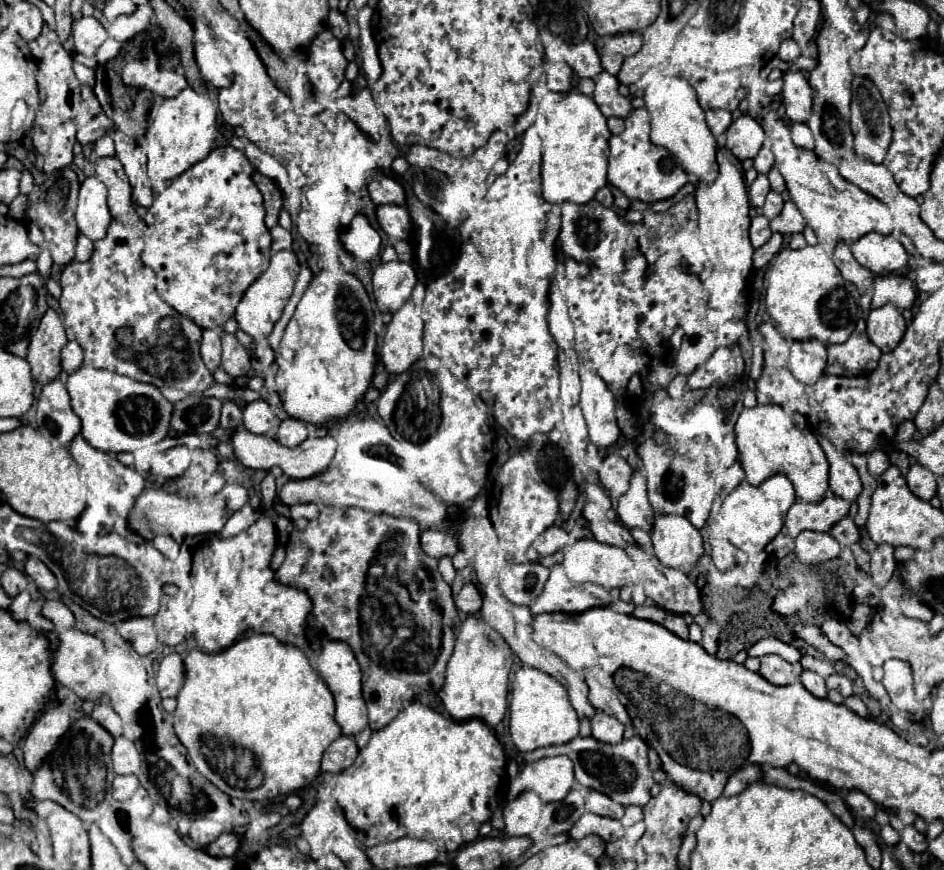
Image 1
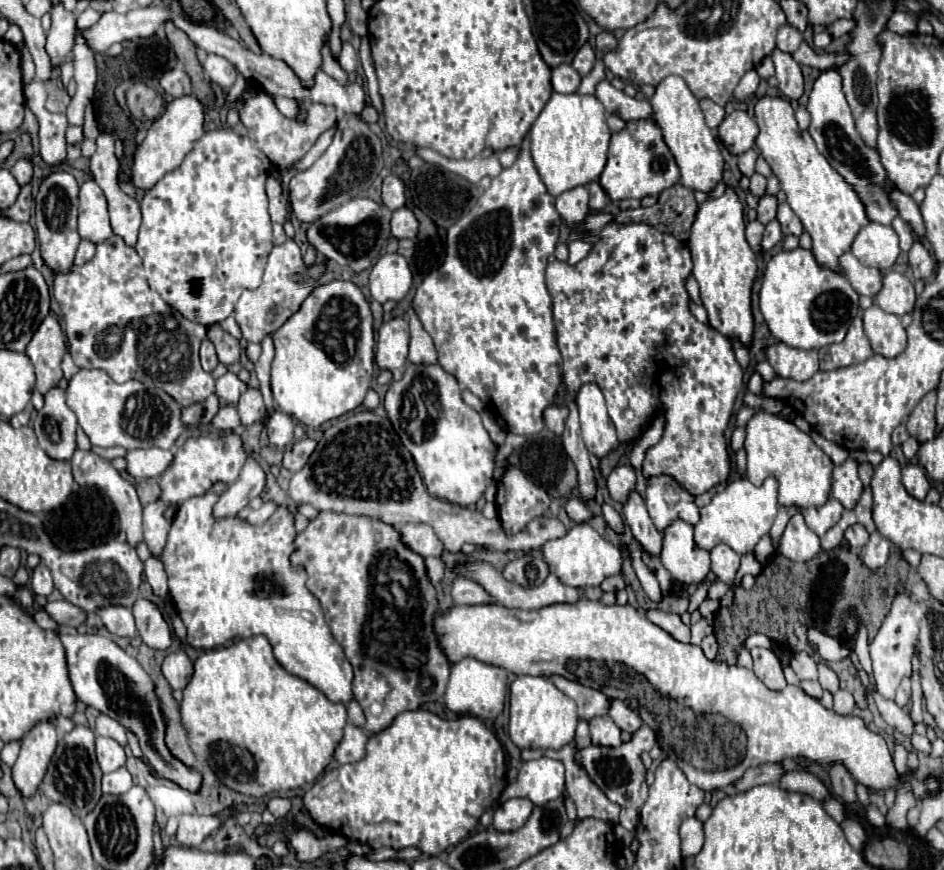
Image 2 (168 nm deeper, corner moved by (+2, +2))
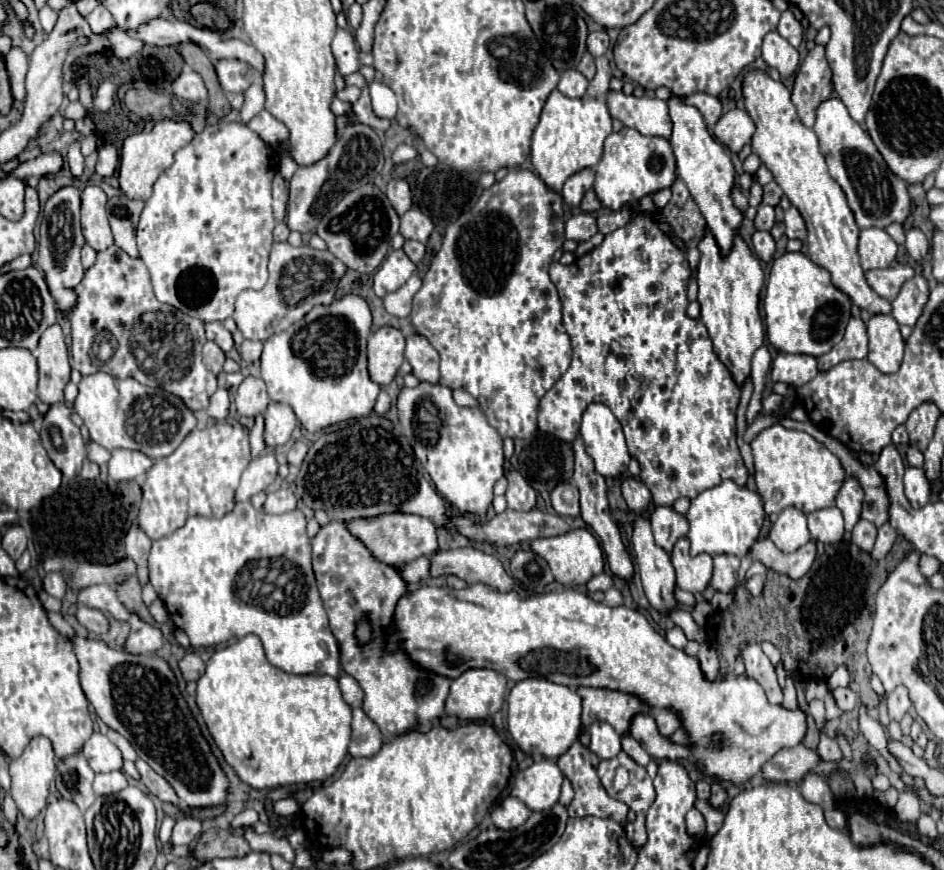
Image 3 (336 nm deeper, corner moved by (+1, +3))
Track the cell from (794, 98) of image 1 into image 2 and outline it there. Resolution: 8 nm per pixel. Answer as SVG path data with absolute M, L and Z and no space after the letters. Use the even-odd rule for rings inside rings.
M774 48L774 52L770 52L770 58L776 66L776 78L778 78L780 92L790 100L800 98L804 92L804 80L802 80L798 62L792 58L792 54L782 52L778 48Z

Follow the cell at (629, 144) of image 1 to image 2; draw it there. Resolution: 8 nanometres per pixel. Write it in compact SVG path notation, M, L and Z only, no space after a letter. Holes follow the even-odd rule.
M630 120L624 130L614 132L610 138L608 162L600 174L600 184L610 200L658 196L662 190L674 186L680 180L680 170L672 152L662 140L662 130L650 120Z

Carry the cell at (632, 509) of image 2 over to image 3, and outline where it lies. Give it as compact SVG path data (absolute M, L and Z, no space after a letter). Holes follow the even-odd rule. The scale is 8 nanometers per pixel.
M645 517L635 519L631 543L633 543L639 575L641 575L643 589L649 603L661 613L665 613L667 609L673 609L677 605L673 599L675 569L671 565L669 553L655 543L649 519Z

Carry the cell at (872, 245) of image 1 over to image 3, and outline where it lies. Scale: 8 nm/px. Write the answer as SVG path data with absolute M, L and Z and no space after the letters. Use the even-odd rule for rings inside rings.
M871 227L859 233L859 257L863 269L889 267L895 261L897 243L885 229Z

